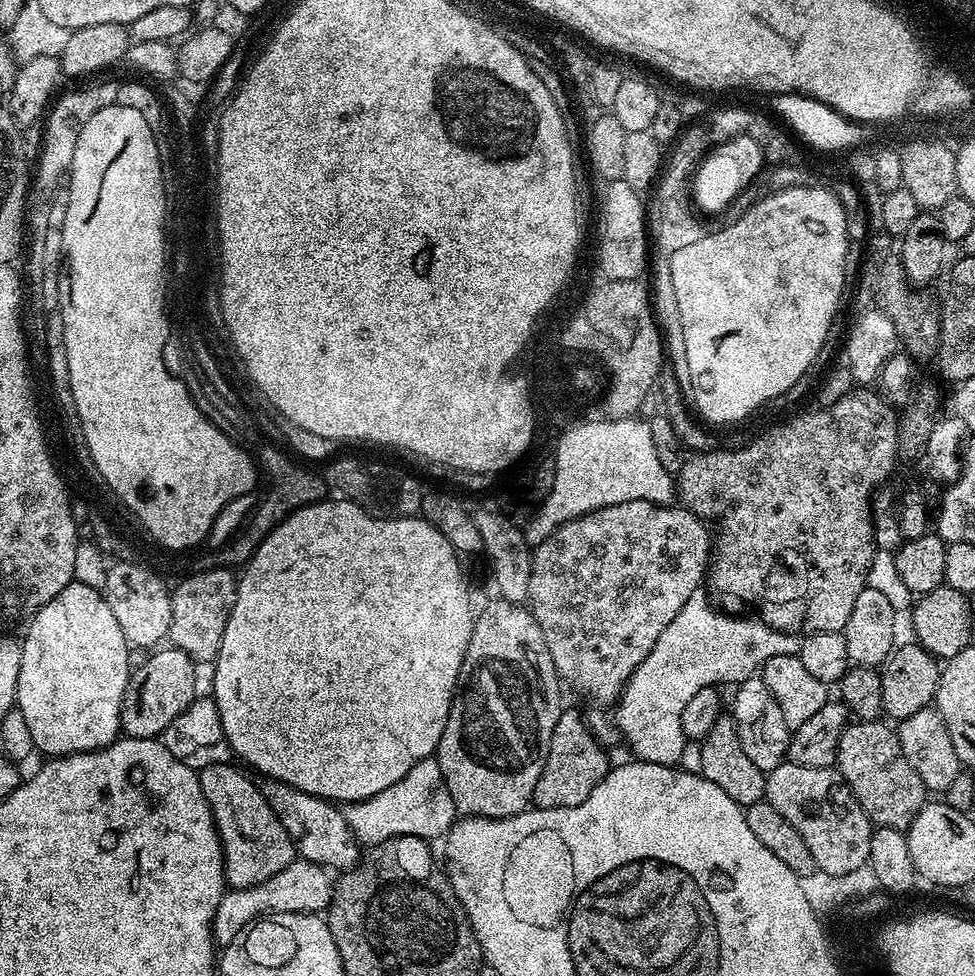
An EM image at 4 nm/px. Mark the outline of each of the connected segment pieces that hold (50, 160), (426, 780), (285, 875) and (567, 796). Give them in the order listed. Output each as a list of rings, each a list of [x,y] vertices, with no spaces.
[[[104,80],[101,84],[92,84],[89,88],[76,88],[65,96],[55,97],[43,121],[44,141],[40,144],[40,165],[37,168],[35,165],[34,168],[34,178],[40,182],[40,188],[44,188],[44,192],[48,192],[48,188],[52,188],[52,180],[56,180],[60,172],[64,172],[64,164],[74,162],[74,146],[78,146],[78,134],[82,134],[82,126],[86,126],[86,122],[90,122],[90,118],[94,118],[98,110],[117,103],[121,91],[121,85],[116,85],[112,80]]]
[[[435,758],[410,766],[406,778],[394,782],[394,786],[386,786],[382,794],[374,794],[374,798],[367,800],[366,808],[376,812],[376,824],[359,829],[358,840],[364,846],[381,844],[391,836],[417,836],[419,840],[432,842],[435,836],[443,837],[454,823],[450,790],[444,785],[442,770]]]
[[[295,859],[286,866],[286,870],[278,870],[274,878],[266,878],[258,886],[249,888],[232,888],[225,891],[218,902],[218,910],[214,910],[212,919],[212,939],[217,945],[230,943],[234,937],[252,920],[273,912],[274,914],[290,914],[291,912],[310,912],[320,914],[332,903],[333,877],[323,867],[309,860]]]
[[[561,711],[558,722],[550,734],[550,750],[546,754],[546,766],[532,791],[532,804],[538,808],[569,808],[578,806],[594,794],[594,786],[610,770],[608,753],[588,727],[588,721],[576,712]]]

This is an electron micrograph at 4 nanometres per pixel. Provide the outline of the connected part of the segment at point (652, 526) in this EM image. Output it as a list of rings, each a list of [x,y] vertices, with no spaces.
[[[646,500],[621,502],[618,505],[596,509],[576,520],[566,521],[534,548],[530,570],[530,590],[526,604],[542,630],[542,638],[546,638],[546,650],[550,650],[550,658],[556,667],[556,675],[561,681],[568,683],[569,680],[586,699],[596,703],[593,705],[615,705],[619,701],[621,692],[628,685],[628,679],[632,677],[638,666],[642,666],[646,654],[654,650],[654,642],[658,642],[662,630],[666,630],[666,626],[674,622],[678,610],[682,610],[682,606],[686,606],[686,602],[690,602],[692,595],[701,591],[705,583],[706,573],[710,567],[710,532],[708,536],[708,528],[704,524],[707,523],[701,517],[689,512],[683,506],[652,504]]]

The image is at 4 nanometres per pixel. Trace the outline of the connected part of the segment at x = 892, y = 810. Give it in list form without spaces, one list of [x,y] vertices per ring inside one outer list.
[[[861,720],[849,723],[840,736],[834,767],[842,774],[842,778],[848,783],[854,798],[860,804],[860,809],[866,813],[876,828],[890,827],[907,833],[914,818],[918,818],[918,814],[924,809],[930,793],[922,782],[922,778],[918,778],[918,770],[914,770],[914,766],[906,762],[906,754],[902,754],[899,735],[893,729],[891,732],[887,726],[889,727],[887,723],[880,720]]]

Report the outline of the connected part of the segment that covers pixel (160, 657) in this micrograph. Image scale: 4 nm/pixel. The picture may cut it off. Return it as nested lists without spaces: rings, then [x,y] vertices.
[[[164,647],[153,651],[148,660],[142,662],[142,666],[129,671],[126,692],[120,706],[120,731],[125,737],[133,740],[163,737],[170,722],[174,722],[174,718],[178,718],[178,714],[182,714],[197,699],[197,665],[192,657],[180,648]]]

